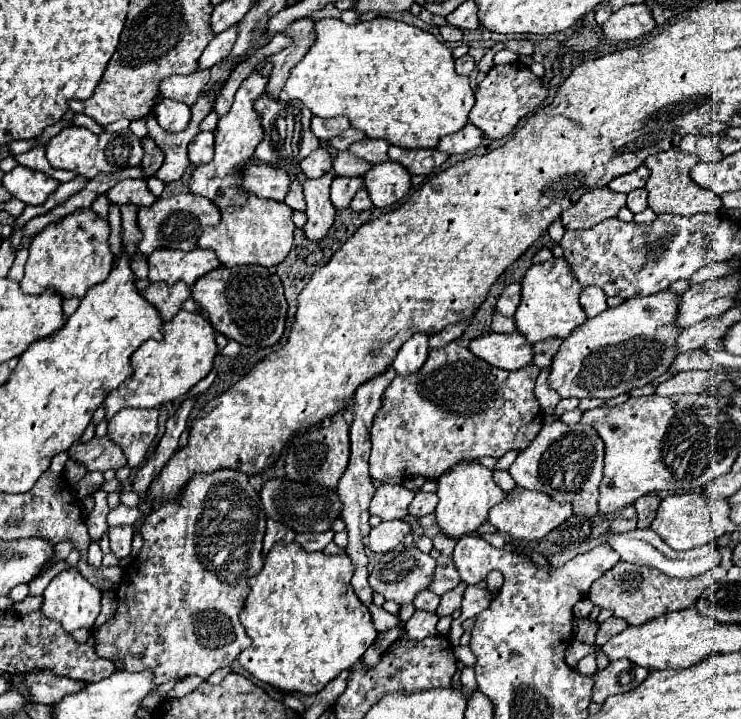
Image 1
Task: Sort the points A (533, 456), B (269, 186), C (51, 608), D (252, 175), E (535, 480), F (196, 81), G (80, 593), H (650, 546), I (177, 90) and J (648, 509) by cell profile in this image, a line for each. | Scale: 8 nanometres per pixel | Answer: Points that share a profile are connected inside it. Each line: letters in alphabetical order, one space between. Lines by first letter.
A E
B D
C G
F I
H
J

